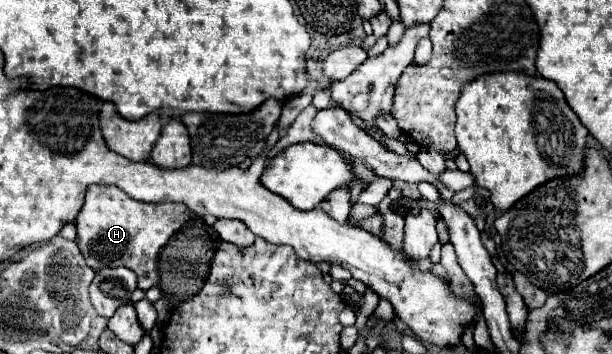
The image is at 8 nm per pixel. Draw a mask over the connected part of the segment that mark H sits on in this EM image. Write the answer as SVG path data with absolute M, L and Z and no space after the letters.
M95 184L87 188L85 204L77 214L77 244L85 262L99 272L109 266L125 266L137 274L139 288L149 290L157 286L157 256L167 240L181 230L189 216L185 204L167 202L167 204L149 204L139 202L121 192L117 186Z

